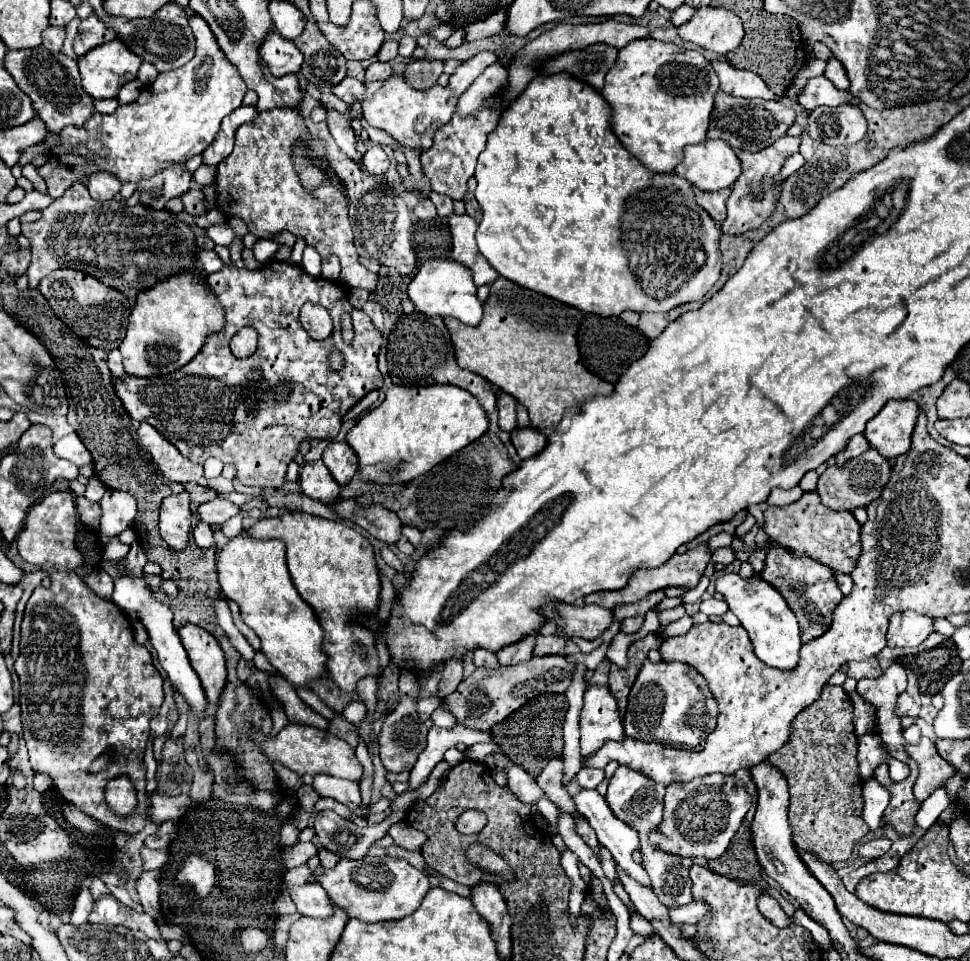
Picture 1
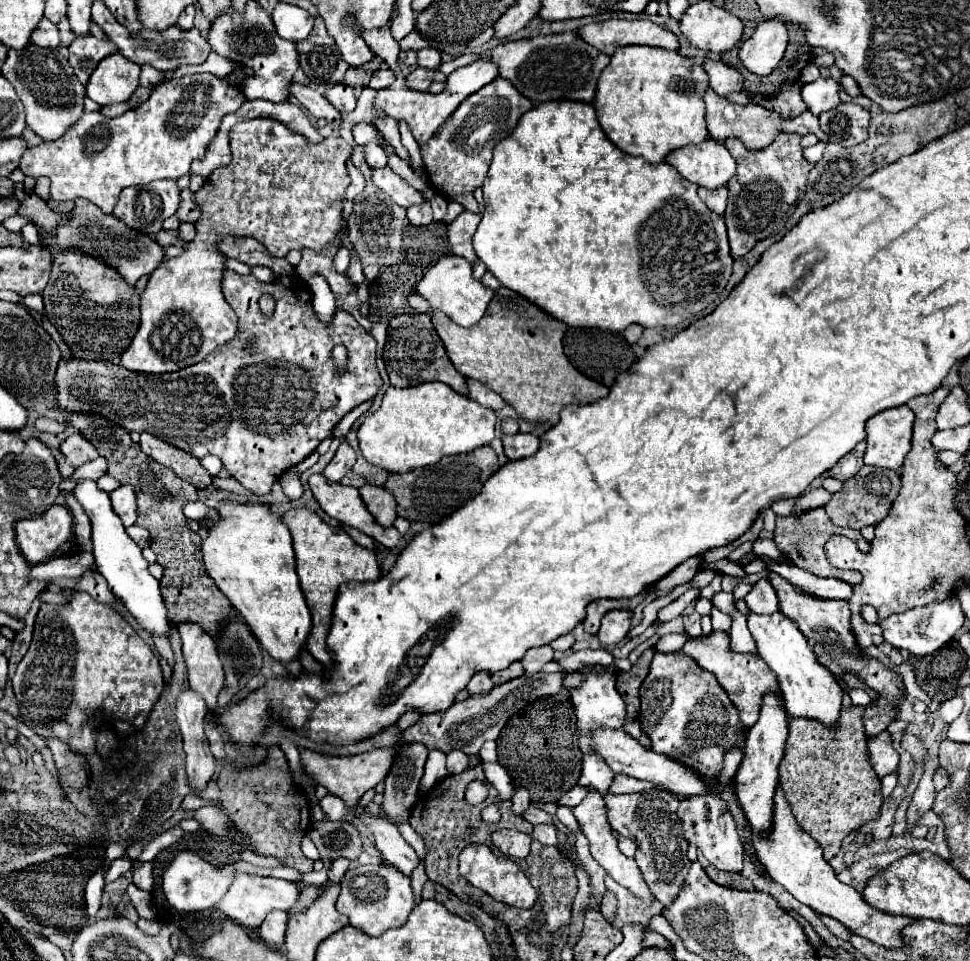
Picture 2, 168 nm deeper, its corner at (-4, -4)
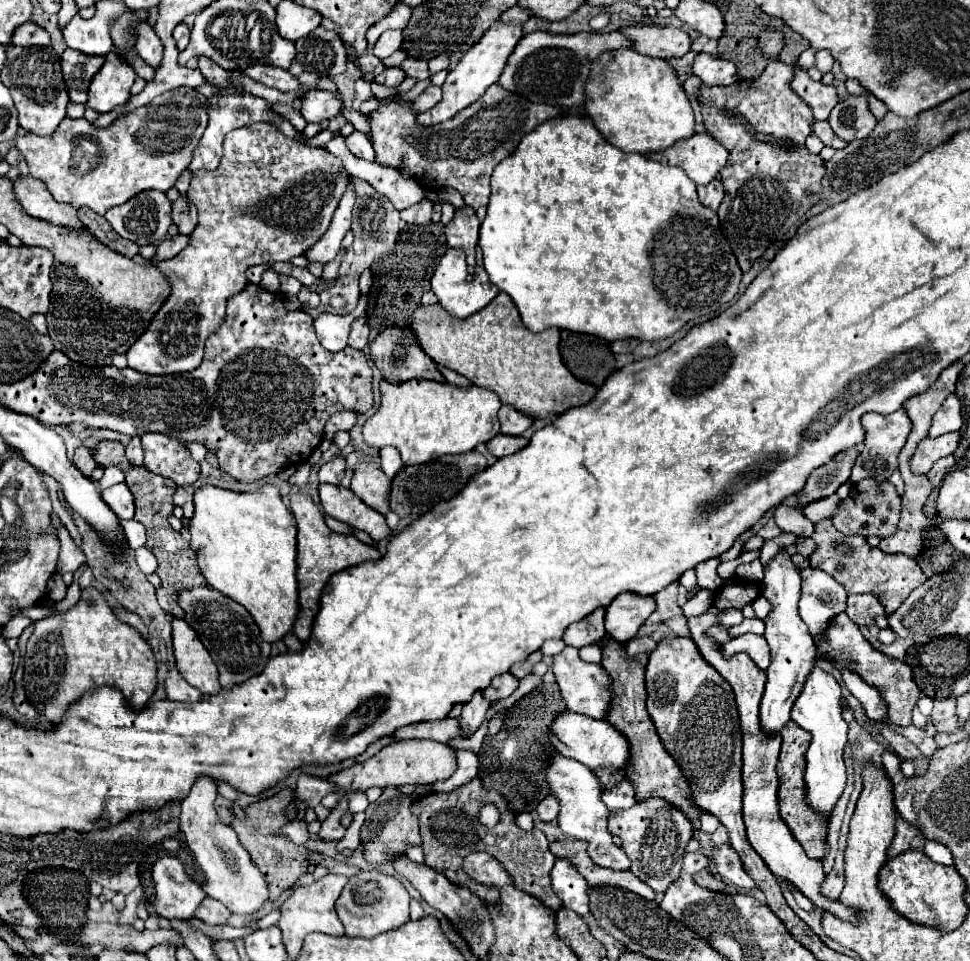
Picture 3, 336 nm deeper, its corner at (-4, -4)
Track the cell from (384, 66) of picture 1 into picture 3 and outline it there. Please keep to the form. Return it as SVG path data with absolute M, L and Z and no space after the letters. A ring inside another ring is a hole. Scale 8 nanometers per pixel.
M388 68L382 74L378 74L374 78L374 82L382 84L382 86L388 86L388 88L396 88L404 78L406 78L406 74L404 74L402 68Z

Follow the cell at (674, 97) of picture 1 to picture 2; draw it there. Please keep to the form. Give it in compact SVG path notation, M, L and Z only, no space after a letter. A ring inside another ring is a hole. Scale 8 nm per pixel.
M624 46L612 54L610 64L604 68L598 88L596 100L592 106L596 108L598 122L610 142L614 142L622 152L630 156L640 156L650 164L666 162L666 156L680 146L700 144L708 138L706 122L704 122L704 92L708 90L708 74L694 60L668 52L664 48L652 46Z

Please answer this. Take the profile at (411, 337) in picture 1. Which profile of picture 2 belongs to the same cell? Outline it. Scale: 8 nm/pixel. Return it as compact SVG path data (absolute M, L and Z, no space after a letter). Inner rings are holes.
M404 314L404 316L396 316L390 322L388 342L384 346L384 362L386 362L386 370L388 370L392 386L408 388L408 386L418 386L418 384L436 380L436 382L448 384L458 394L468 396L466 378L450 362L446 348L438 332L434 330L430 314Z

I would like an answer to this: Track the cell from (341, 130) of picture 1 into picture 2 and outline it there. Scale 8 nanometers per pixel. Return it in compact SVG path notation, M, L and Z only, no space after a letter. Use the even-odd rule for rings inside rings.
M292 84L290 86L290 94L294 94L300 104L310 110L310 114L314 118L324 118L328 124L334 124L336 128L342 126L342 116L340 112L336 112L336 108L332 108L332 104L328 104L328 100L324 100L324 96L308 86L300 86L300 84Z

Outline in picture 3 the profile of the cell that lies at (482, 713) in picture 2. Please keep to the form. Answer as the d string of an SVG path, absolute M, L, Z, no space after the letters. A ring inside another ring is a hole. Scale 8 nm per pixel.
M444 718L444 720L436 720L436 722L418 722L418 724L410 724L404 728L398 728L392 734L392 740L400 742L400 740L414 740L414 738L422 738L422 740L436 740L446 744L450 738L460 736L460 724L458 718Z

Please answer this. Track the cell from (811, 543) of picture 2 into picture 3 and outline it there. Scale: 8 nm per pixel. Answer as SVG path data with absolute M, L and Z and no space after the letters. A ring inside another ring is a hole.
M830 520L818 522L812 538L818 546L818 550L810 556L812 568L820 568L826 574L830 574L834 580L838 580L844 586L844 590L848 594L874 594L874 596L878 596L884 610L886 610L886 616L896 612L896 608L910 596L910 592L926 582L926 576L914 558L904 556L904 554L892 554L892 556L884 554L880 548L868 546L868 542L862 536L844 536L842 532L838 532L830 524ZM838 544L848 546L850 552L846 552L846 554L836 552Z

